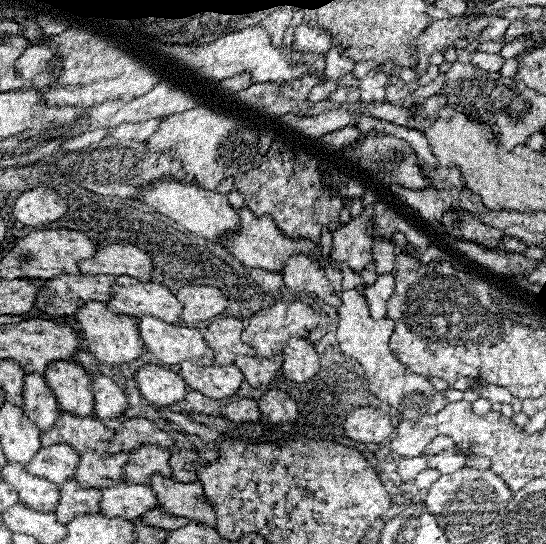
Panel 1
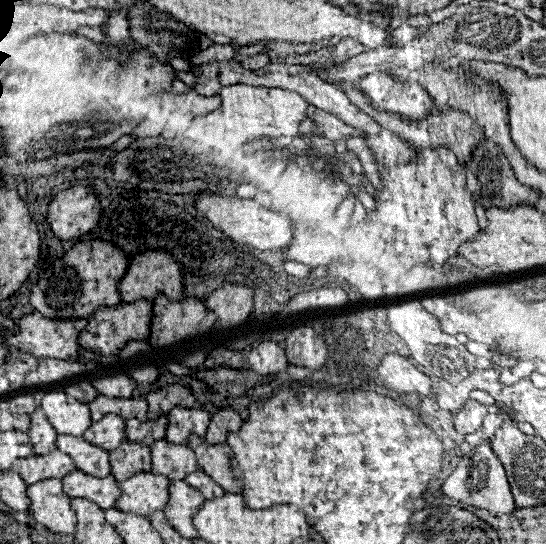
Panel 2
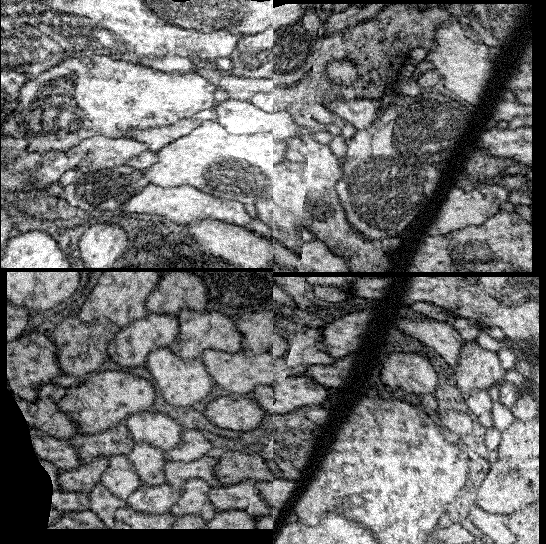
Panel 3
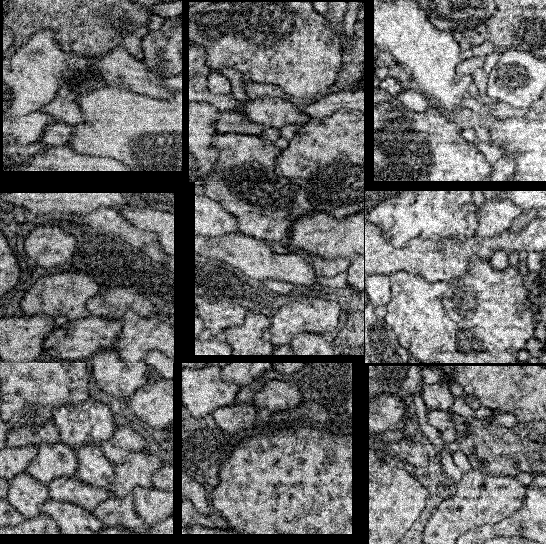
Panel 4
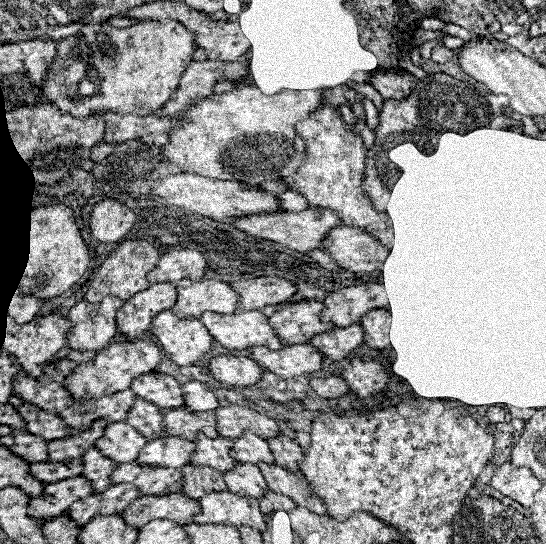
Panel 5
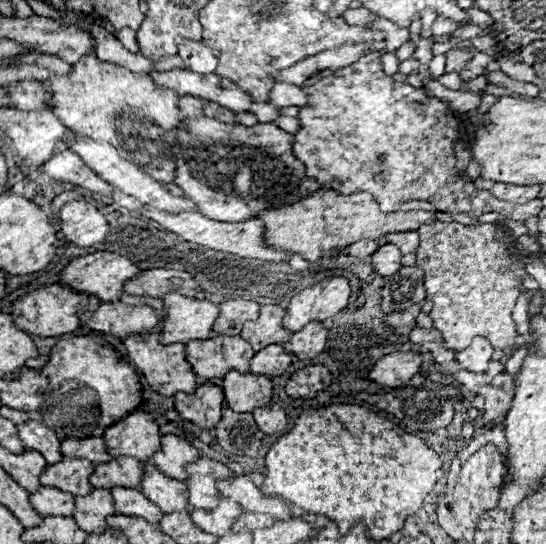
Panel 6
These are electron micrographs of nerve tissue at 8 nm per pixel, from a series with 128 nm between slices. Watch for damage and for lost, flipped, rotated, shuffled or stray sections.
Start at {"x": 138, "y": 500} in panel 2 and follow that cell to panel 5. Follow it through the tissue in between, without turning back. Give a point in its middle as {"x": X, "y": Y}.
{"x": 218, "y": 508}

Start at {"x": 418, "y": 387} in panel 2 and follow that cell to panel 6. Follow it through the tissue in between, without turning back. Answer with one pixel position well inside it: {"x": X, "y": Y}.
{"x": 394, "y": 369}

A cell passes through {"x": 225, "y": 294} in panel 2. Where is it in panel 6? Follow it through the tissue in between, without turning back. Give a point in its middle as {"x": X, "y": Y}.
{"x": 234, "y": 314}

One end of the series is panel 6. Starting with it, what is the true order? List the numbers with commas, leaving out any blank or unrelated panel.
6, 4, 3, 5, 1, 2

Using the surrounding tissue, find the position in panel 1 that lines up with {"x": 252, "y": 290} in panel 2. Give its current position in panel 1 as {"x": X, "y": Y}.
{"x": 223, "y": 290}

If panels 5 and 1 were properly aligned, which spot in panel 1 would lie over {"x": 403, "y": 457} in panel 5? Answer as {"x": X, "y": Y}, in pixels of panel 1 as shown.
{"x": 301, "y": 497}

